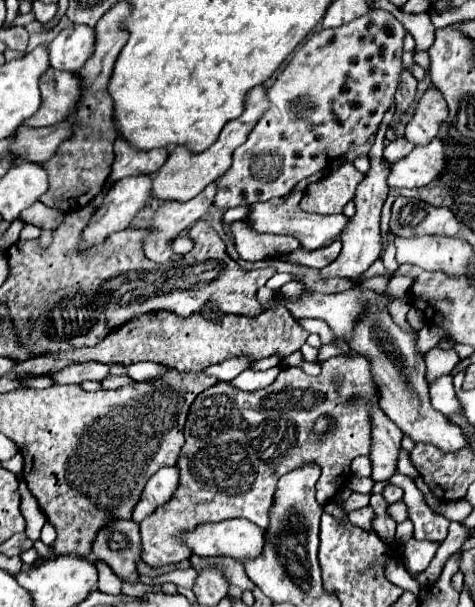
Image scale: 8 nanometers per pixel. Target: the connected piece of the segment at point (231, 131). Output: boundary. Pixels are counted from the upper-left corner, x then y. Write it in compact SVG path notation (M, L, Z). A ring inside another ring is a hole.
M262 85L250 89L250 93L244 99L244 111L238 119L230 121L218 141L214 145L210 145L206 151L202 153L190 153L186 151L182 145L174 147L168 153L166 163L158 169L156 177L152 179L152 197L160 199L160 201L190 201L192 197L196 197L208 183L216 181L216 177L220 177L220 173L226 173L226 169L230 169L230 161L232 161L232 153L238 145L242 145L242 141L246 141L250 129L256 125L258 117L264 113L264 109L268 107L266 103L266 89Z

